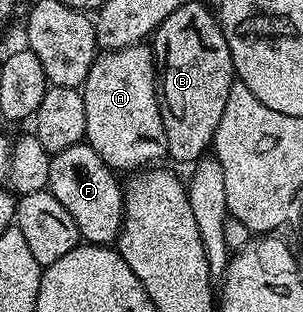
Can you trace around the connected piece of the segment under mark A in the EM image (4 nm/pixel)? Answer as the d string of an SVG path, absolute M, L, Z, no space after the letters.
M142 35L119 45L98 48L97 59L81 89L83 103L87 109L85 141L110 167L120 167L126 163L137 163L160 154L165 148L163 131L159 123L157 106L157 51L152 36Z

